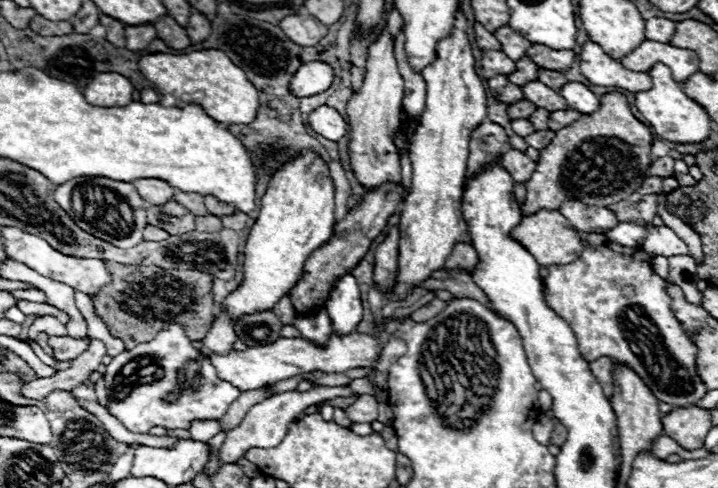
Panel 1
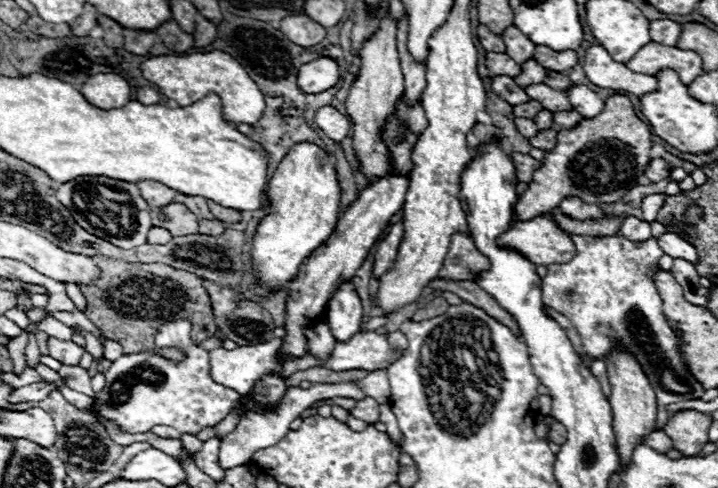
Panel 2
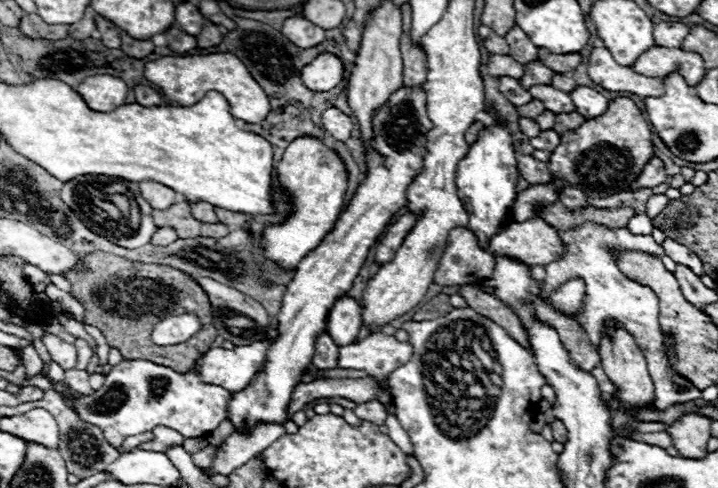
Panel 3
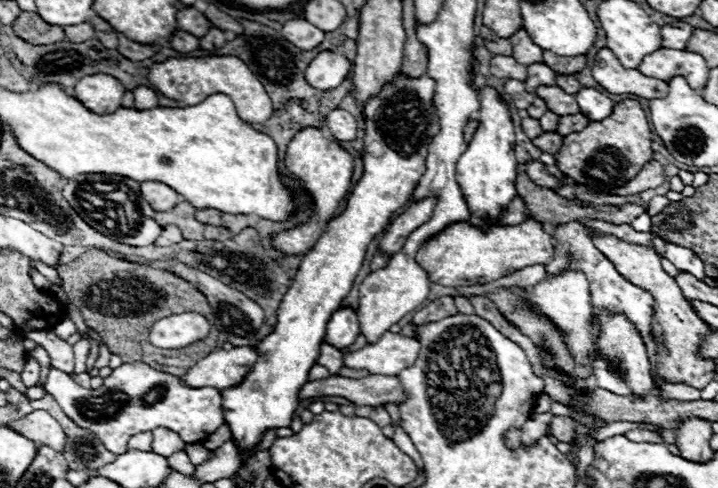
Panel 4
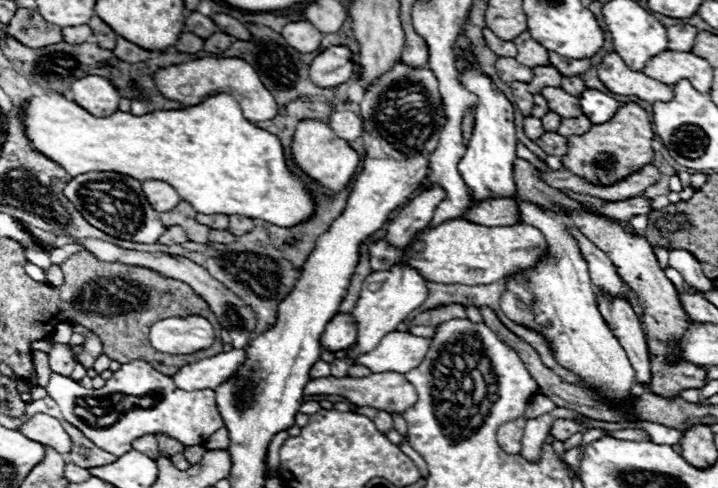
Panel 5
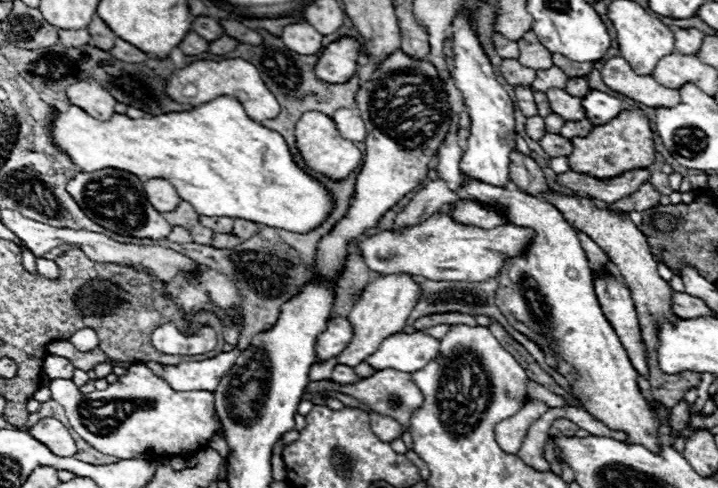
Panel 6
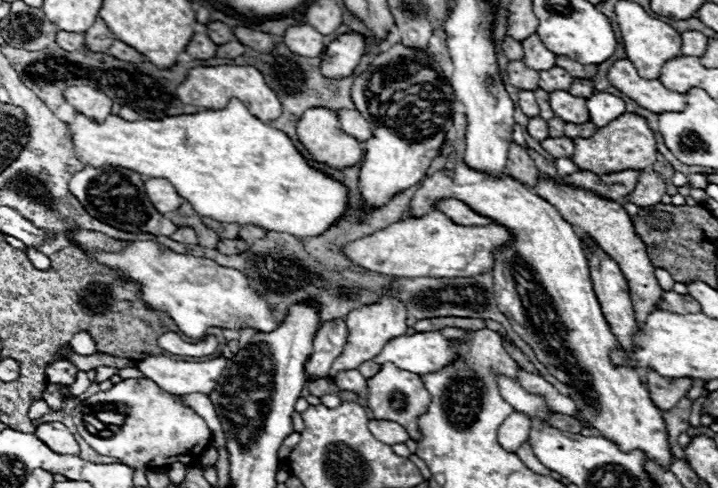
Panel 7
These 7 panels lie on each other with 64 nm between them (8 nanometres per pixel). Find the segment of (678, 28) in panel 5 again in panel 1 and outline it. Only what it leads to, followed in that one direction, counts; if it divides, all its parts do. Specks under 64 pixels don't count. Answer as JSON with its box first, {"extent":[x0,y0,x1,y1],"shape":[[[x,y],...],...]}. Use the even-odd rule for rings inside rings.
{"extent":[646,18,674,42],"shape":[[[648,18],[646,20],[646,38],[656,42],[670,42],[674,34],[674,22],[666,18]]]}

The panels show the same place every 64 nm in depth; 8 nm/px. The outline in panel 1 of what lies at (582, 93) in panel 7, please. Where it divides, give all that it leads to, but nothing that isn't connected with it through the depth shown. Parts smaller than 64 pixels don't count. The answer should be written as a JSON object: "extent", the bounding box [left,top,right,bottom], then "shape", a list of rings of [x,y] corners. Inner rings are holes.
{"extent":[538,68,568,92],"shape":[[[542,68],[538,70],[538,80],[556,92],[562,88],[562,84],[568,82],[562,72],[550,72],[550,70],[542,70]]]}

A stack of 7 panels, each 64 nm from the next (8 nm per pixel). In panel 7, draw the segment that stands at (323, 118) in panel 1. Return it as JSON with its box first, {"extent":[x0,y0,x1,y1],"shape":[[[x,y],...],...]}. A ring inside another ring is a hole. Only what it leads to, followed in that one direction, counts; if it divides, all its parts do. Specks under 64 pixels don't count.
{"extent":[338,108,372,142],"shape":[[[342,108],[342,110],[338,110],[338,120],[342,124],[342,130],[346,134],[358,138],[360,142],[366,142],[368,138],[372,138],[372,130],[370,130],[368,122],[362,118],[362,114],[358,110]]]}

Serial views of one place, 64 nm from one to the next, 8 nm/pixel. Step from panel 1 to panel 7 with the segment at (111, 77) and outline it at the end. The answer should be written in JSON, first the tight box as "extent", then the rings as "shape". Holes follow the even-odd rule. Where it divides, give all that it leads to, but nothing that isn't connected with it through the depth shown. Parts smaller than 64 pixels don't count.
{"extent":[64,86,112,122],"shape":[[[70,86],[64,92],[64,98],[68,104],[72,104],[78,112],[82,112],[84,116],[96,120],[96,122],[104,122],[110,114],[112,114],[112,100],[90,86]]]}

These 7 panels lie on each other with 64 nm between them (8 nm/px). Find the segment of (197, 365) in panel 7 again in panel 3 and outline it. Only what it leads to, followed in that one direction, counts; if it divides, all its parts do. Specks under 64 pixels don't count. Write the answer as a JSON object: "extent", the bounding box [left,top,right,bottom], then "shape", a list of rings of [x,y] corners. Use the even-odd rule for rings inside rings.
{"extent":[202,340,270,392],"shape":[[[264,340],[250,346],[236,346],[232,350],[210,348],[202,364],[204,382],[222,386],[230,392],[244,390],[266,362],[270,344],[270,340]]]}

